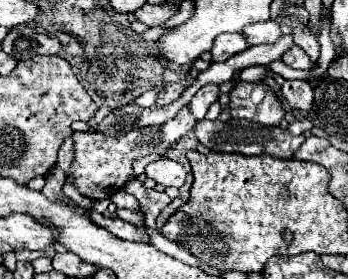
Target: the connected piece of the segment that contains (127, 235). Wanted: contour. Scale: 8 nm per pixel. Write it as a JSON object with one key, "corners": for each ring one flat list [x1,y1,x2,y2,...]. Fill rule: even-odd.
{"corners":[[90,211,92,221,96,221,96,225,108,229,110,233,114,233,120,239,128,239,128,241,138,241,138,243,150,243,150,235,146,233,144,227,136,227,132,223,126,223,122,219,108,219,96,211]]}

